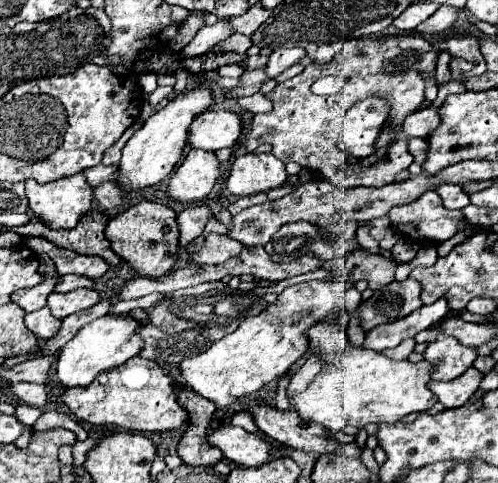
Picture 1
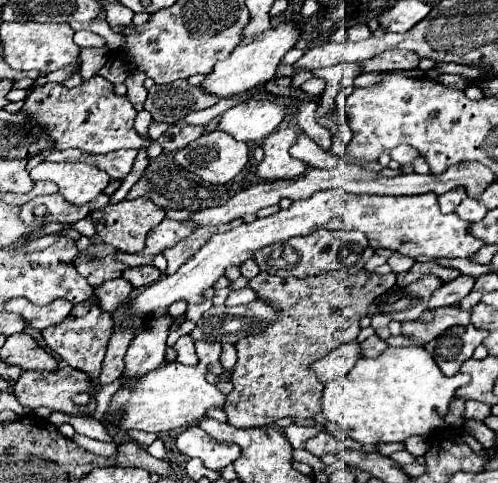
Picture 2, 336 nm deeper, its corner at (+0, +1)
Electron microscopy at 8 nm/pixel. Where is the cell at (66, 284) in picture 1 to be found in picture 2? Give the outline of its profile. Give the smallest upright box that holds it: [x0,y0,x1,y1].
[94,277,134,313]

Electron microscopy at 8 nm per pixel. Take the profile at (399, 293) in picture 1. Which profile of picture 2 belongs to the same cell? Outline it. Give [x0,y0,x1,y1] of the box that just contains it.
[370,275,442,321]

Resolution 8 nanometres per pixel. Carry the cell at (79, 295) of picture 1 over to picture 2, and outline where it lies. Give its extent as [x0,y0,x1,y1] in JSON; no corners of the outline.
[4,297,72,329]

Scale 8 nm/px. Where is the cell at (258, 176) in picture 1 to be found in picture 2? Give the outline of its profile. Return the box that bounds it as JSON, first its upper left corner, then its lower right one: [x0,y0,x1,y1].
[258,127,308,181]

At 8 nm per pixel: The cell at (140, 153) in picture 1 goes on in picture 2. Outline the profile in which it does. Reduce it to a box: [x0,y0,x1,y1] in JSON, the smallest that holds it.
[202,21,302,97]

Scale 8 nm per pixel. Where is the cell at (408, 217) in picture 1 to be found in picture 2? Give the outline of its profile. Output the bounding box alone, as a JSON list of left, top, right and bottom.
[128,189,482,315]

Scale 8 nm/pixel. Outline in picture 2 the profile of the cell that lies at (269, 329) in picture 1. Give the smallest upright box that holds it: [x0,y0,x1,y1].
[102,341,226,433]

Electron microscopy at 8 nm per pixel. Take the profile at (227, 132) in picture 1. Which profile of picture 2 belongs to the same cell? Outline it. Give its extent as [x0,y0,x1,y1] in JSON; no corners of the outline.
[220,99,286,141]

